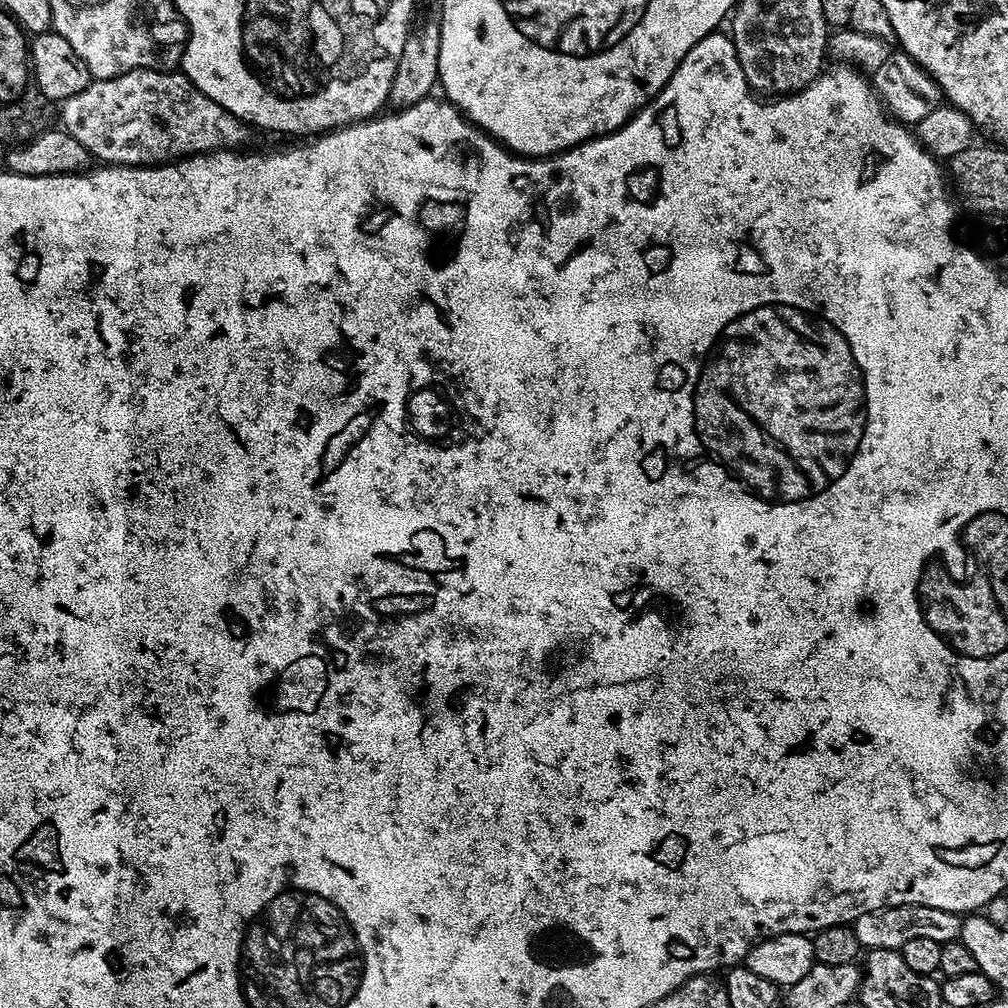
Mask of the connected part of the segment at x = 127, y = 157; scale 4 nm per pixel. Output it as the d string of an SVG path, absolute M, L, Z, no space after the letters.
M139 68L138 70L127 72L121 76L115 76L109 80L93 80L91 84L86 86L86 90L82 90L82 94L74 94L69 100L63 101L58 116L62 121L63 131L69 132L74 138L78 138L78 142L82 142L82 146L86 146L86 150L97 161L107 162L112 166L155 166L169 162L180 162L183 161L185 156L198 156L202 152L236 150L241 146L247 145L244 143L248 140L249 132L244 121L240 120L234 114L230 114L222 106L218 106L218 102L206 98L206 94L202 94L202 90L198 90L198 86L191 84L188 77L180 70L155 72L152 68Z

